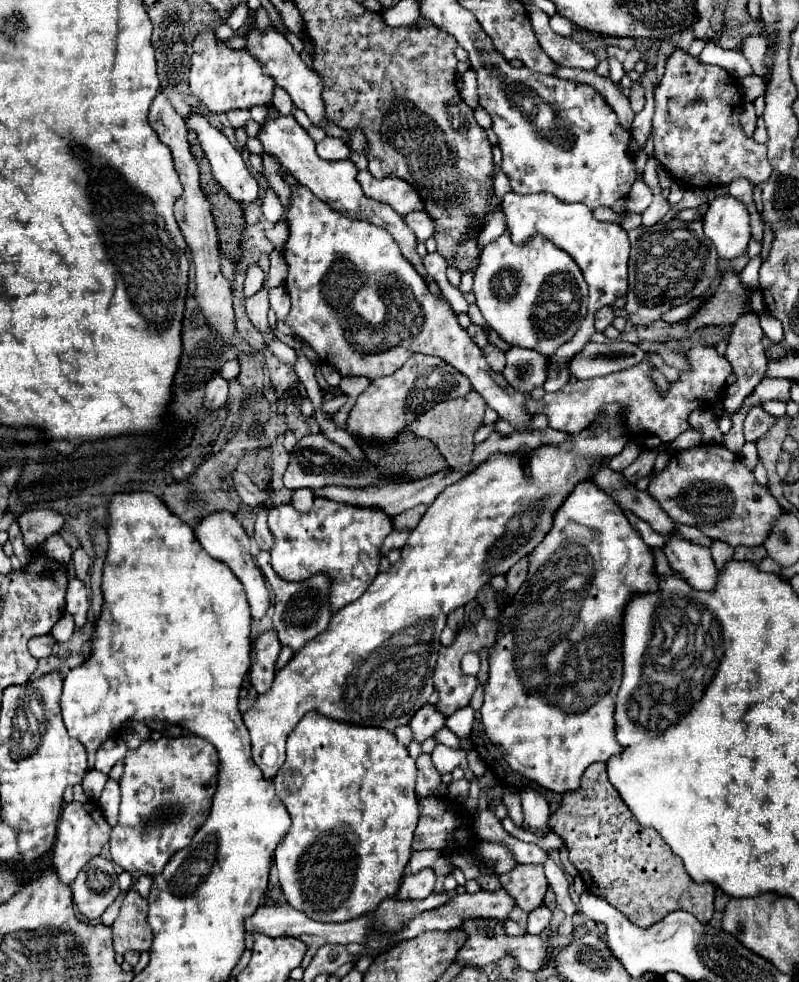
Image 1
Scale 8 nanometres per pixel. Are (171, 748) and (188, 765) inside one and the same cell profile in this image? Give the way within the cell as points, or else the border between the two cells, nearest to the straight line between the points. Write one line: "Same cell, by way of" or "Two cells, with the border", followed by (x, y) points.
Same cell, by way of (173, 764)

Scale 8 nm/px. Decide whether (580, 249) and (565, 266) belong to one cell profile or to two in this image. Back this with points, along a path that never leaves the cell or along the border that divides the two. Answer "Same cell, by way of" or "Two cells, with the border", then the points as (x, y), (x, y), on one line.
Two cells, with the border (540, 235), (547, 237), (558, 249), (565, 251), (574, 258), (586, 280), (589, 298)

